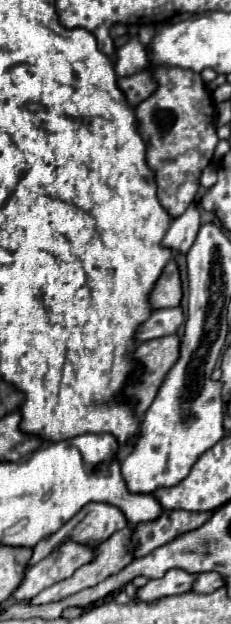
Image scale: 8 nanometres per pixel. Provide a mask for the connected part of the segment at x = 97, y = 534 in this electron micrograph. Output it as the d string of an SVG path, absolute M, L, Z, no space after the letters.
M88 503L54 535L34 547L30 565L36 565L44 555L48 555L48 551L54 551L60 543L64 543L64 539L76 539L78 543L100 543L124 527L128 527L128 519L118 507L110 503Z

